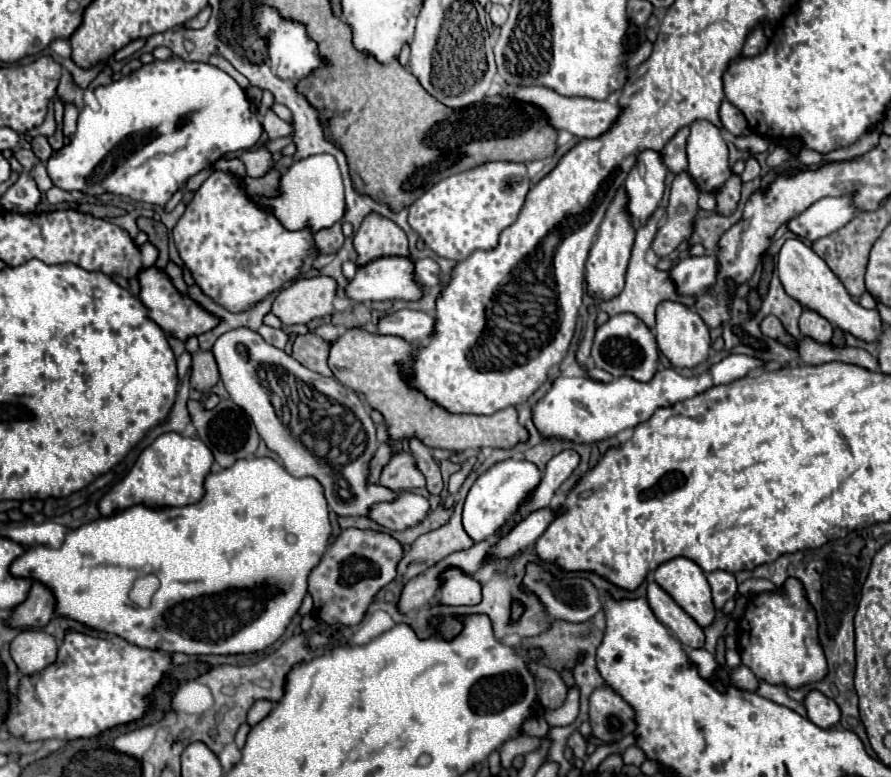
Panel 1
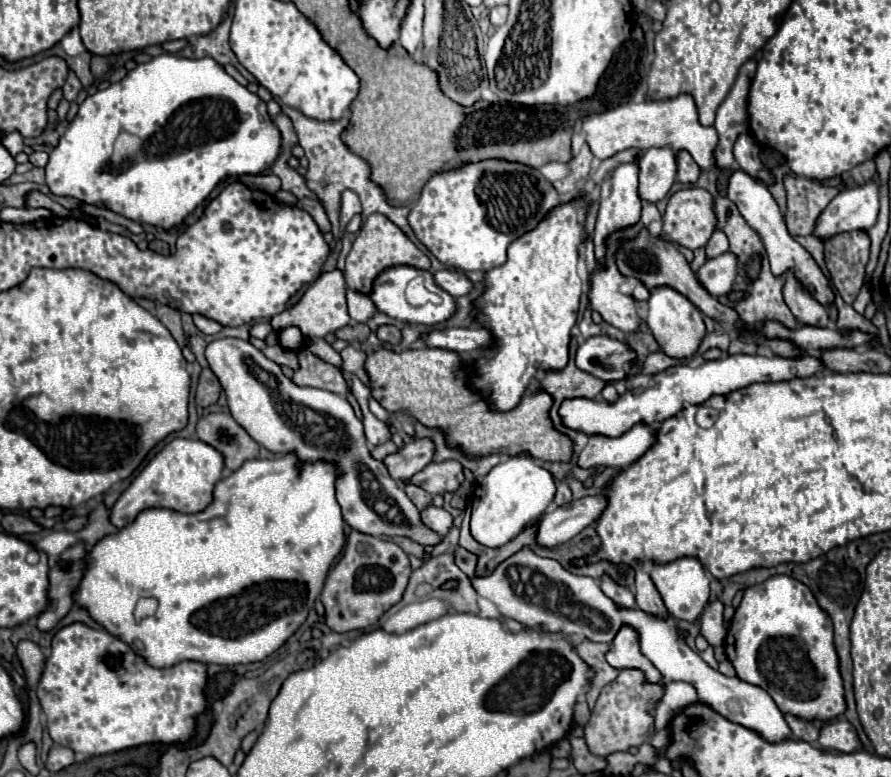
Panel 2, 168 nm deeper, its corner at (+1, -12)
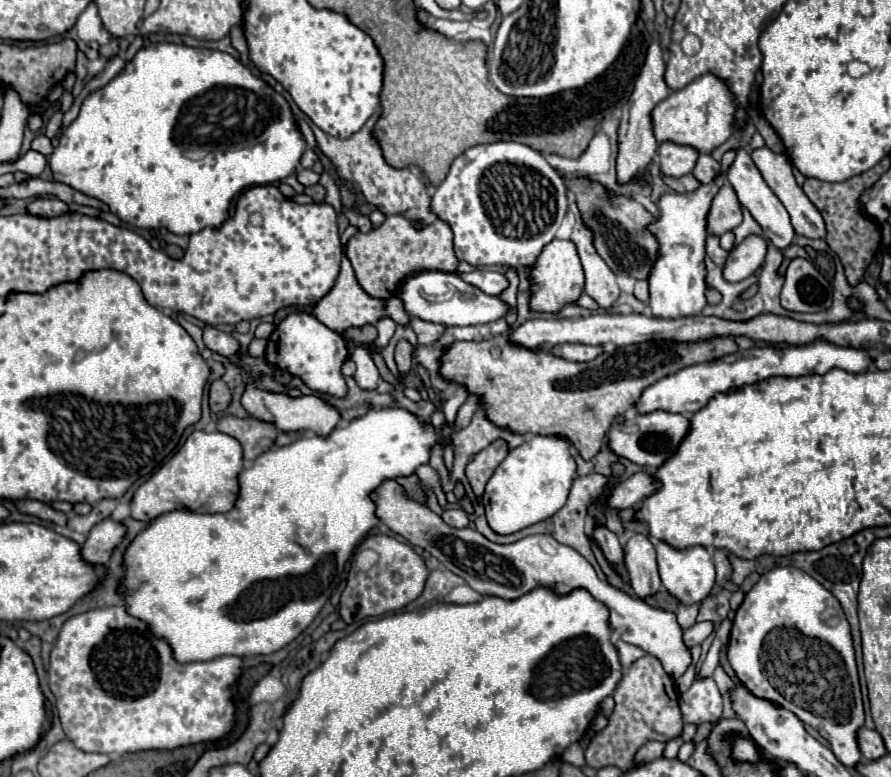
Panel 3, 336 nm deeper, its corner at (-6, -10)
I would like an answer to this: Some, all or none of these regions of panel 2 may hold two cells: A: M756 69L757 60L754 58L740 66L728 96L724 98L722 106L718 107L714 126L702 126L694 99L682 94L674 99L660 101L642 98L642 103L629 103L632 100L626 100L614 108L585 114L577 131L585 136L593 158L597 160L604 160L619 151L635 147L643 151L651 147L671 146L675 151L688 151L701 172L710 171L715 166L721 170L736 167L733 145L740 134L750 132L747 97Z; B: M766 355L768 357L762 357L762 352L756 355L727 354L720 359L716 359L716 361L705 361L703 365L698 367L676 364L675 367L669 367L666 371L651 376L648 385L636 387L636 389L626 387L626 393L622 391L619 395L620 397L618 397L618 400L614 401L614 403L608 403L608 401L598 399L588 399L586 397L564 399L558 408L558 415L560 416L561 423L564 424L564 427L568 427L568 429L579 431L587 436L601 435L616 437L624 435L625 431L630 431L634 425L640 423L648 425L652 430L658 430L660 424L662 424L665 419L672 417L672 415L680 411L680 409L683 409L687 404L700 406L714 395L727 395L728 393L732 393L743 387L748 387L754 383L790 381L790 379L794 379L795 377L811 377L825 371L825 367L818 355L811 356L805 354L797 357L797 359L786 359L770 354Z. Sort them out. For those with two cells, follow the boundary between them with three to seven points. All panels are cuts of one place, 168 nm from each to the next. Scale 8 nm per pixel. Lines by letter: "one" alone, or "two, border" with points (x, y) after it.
A: two, border (714, 126), (718, 137), (718, 142), (714, 149), (716, 165)
B: one

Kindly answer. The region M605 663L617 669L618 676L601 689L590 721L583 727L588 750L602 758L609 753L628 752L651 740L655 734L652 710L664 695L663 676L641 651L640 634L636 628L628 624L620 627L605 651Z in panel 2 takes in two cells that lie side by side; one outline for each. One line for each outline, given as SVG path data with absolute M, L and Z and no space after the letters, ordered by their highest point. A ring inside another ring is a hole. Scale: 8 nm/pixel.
M623 624L605 651L605 663L618 671L638 670L648 684L663 685L663 676L640 649L640 634L636 628Z
M619 671L616 679L601 689L590 721L583 727L588 750L603 758L609 753L628 752L633 747L641 747L643 743L649 742L655 734L652 710L663 695L663 685L648 684L641 671Z

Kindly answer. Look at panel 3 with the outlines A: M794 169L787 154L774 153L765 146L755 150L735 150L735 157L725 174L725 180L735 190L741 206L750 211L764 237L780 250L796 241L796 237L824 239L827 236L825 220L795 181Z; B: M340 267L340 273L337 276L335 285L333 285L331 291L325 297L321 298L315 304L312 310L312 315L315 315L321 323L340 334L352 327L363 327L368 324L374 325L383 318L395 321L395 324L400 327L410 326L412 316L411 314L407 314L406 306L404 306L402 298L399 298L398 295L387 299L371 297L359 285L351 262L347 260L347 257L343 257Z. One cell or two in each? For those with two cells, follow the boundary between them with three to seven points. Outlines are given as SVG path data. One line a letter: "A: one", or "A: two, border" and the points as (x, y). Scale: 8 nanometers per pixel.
A: two, border (750, 150), (754, 166), (785, 209), (796, 236)
B: one

